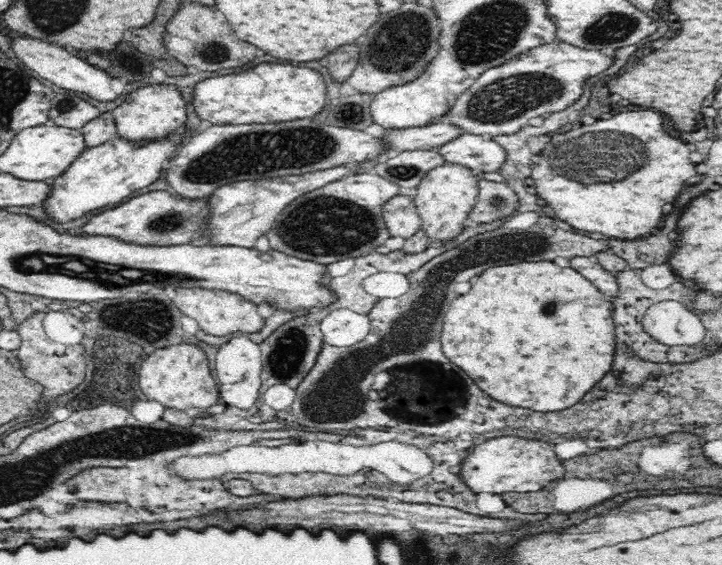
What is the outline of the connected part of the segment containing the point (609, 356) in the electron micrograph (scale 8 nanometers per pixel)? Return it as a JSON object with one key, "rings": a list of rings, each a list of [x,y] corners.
{"rings":[[[552,261],[544,262],[518,262],[508,266],[492,266],[484,270],[480,276],[471,280],[471,288],[468,294],[459,295],[452,306],[446,312],[444,318],[444,330],[442,330],[442,350],[444,354],[462,370],[468,370],[474,378],[474,383],[484,391],[490,398],[501,403],[506,403],[524,410],[541,413],[565,410],[573,404],[580,402],[586,393],[593,393],[593,386],[611,369],[613,356],[615,355],[615,324],[613,320],[613,303],[604,299],[604,293],[600,292],[596,285],[582,276],[577,270],[570,268],[559,268]]]}

